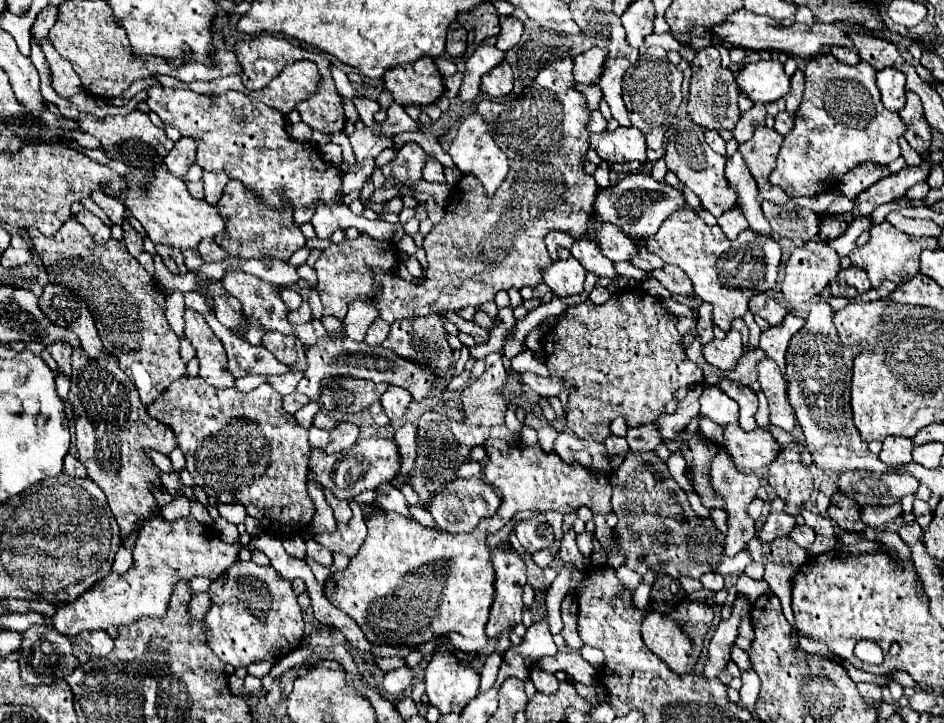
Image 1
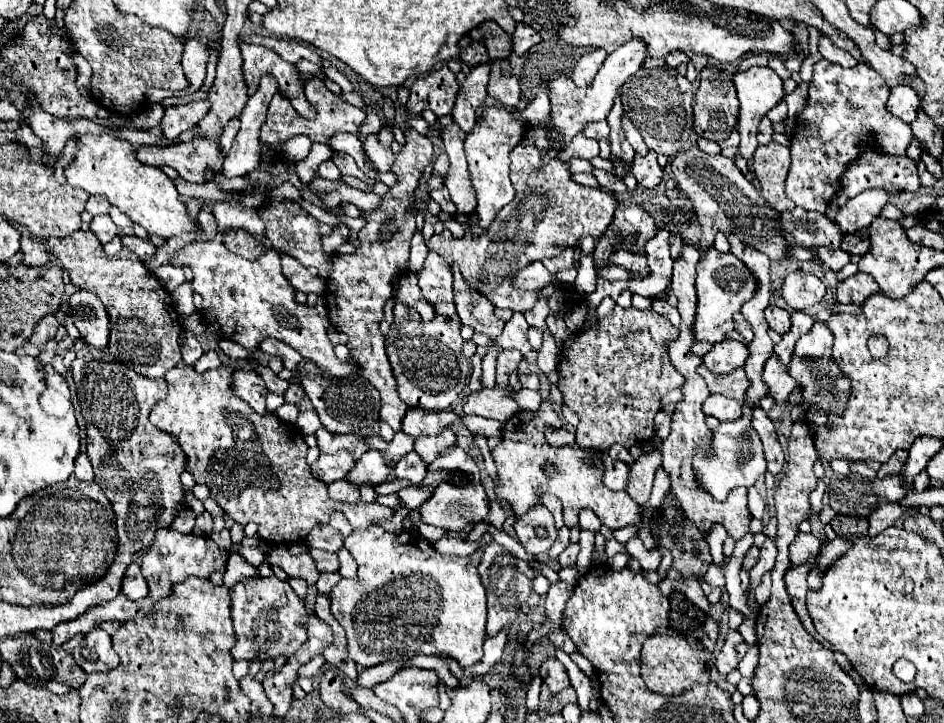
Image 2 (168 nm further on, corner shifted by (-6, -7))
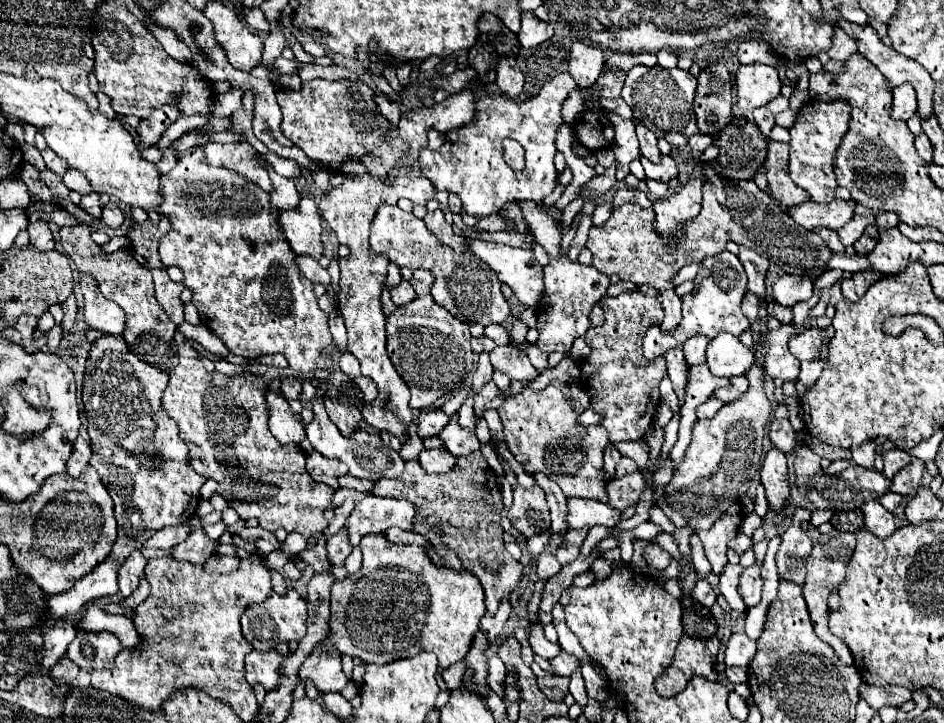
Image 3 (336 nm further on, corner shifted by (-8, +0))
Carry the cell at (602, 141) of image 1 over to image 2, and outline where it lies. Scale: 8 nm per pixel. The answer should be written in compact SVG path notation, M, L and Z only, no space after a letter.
M649 150L647 156L635 154L633 160L629 164L625 164L625 168L645 188L655 188L663 178L663 170L657 164L657 154L653 150Z

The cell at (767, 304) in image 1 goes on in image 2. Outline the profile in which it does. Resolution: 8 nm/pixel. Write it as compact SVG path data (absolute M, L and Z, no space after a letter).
M767 306L765 308L765 318L767 324L777 332L777 334L785 334L791 328L791 314L783 308L777 306Z

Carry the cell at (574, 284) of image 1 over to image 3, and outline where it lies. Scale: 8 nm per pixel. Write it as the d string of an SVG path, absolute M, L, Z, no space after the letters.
M467 239L467 249L477 255L479 259L483 259L499 277L501 283L507 283L515 297L527 305L527 307L536 307L543 297L543 267L535 261L533 251L523 251L523 249L513 249L501 243L489 243L489 241L481 241L481 239Z

